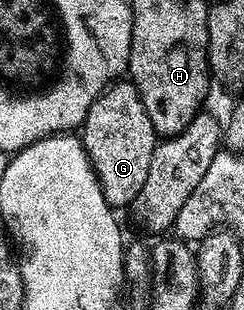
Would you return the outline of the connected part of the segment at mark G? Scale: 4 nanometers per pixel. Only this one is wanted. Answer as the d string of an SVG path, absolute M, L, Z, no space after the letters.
M131 81L123 82L114 82L97 98L87 111L83 126L85 150L97 173L105 202L117 211L124 205L125 208L132 206L139 191L143 191L147 171L151 168L151 155L155 155L159 140L139 91Z

